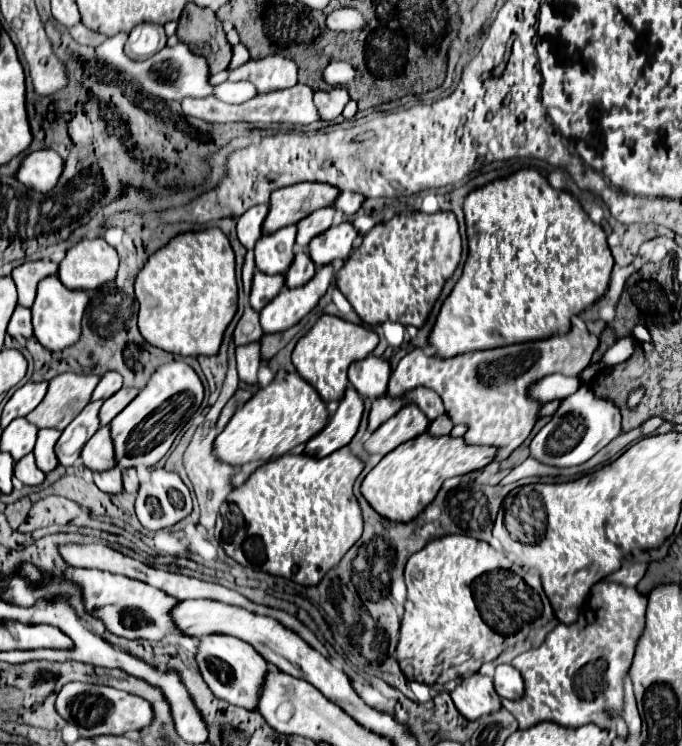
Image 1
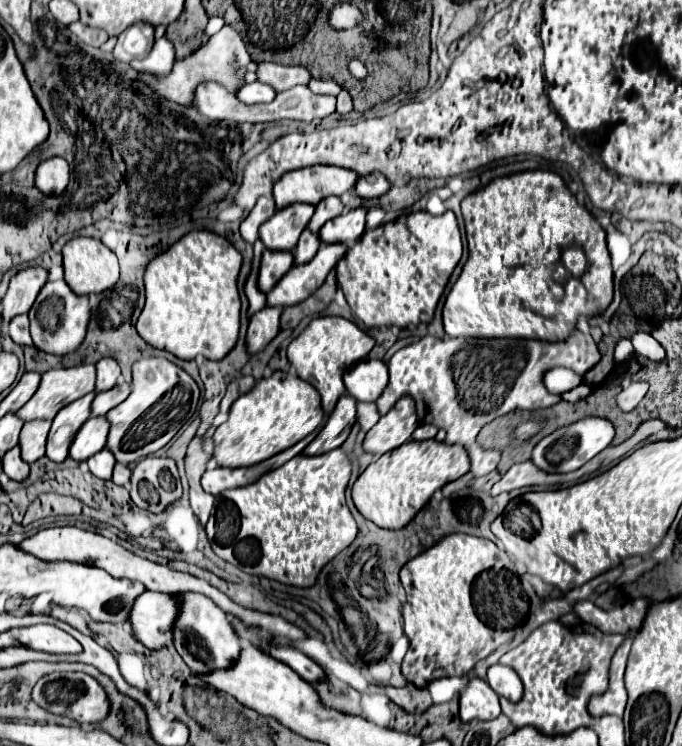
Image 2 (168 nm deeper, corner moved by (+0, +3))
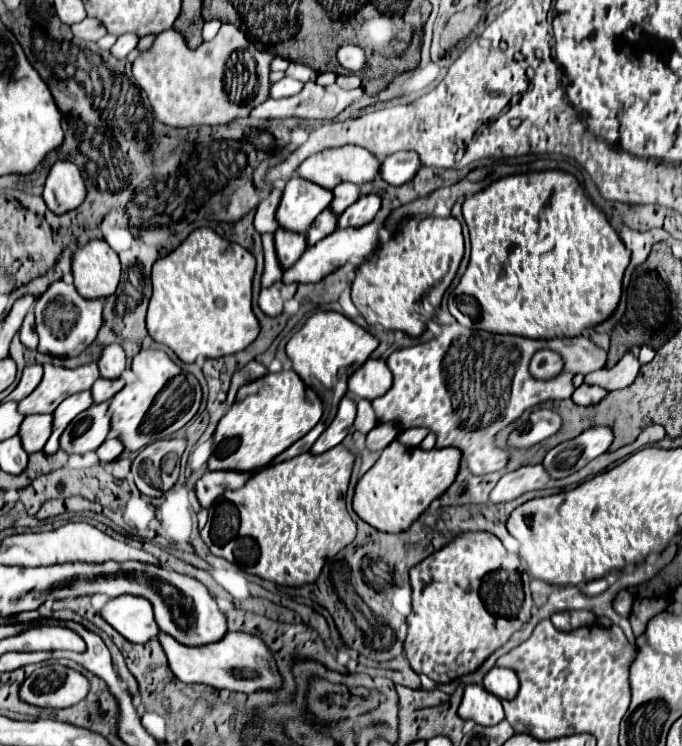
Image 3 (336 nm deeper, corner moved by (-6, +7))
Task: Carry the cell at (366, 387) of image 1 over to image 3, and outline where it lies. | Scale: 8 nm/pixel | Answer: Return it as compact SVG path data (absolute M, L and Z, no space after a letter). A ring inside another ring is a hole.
M368 359L350 379L348 393L356 399L376 399L392 387L392 373L382 359Z

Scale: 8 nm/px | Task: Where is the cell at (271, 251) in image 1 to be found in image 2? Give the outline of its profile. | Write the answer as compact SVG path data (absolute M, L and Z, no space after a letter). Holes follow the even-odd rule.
M294 205L278 209L266 223L260 227L260 241L270 251L292 251L298 243L300 233L308 225L314 207Z

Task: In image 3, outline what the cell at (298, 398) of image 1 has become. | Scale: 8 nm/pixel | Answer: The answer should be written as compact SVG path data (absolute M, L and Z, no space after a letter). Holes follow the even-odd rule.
M294 371L268 373L262 379L238 389L234 405L220 419L214 433L214 455L208 459L210 471L250 473L270 465L282 451L302 439L322 417L320 397L304 385Z

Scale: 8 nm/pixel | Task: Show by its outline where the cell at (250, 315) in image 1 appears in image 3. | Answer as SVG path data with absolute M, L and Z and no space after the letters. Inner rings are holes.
M266 233L262 235L262 243L264 243L264 275L262 275L262 287L268 287L268 283L274 283L276 279L282 279L282 265L278 261L276 255L276 247L274 247L274 235Z

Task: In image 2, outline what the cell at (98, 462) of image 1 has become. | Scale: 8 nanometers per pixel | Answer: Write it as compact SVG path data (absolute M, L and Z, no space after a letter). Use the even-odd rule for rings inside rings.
M106 417L88 419L74 437L74 443L70 445L70 457L76 461L86 461L92 455L100 453L106 447L108 427L110 423Z

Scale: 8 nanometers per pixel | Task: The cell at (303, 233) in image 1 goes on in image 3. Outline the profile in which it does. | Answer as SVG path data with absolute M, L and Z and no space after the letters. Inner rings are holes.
M340 183L334 191L334 199L332 199L332 211L336 211L336 215L342 215L346 207L350 207L352 203L356 203L356 199L360 197L360 187L352 185L352 183Z

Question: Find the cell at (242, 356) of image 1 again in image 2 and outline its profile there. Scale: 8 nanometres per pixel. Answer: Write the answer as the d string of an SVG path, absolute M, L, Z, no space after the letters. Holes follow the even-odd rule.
M264 307L250 319L246 333L246 351L248 355L260 353L280 331L280 313L282 307Z

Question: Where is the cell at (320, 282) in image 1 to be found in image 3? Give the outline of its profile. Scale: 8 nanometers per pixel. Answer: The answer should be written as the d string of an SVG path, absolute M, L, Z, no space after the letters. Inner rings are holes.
M376 217L374 221L362 225L362 227L346 227L346 229L336 229L334 233L330 233L328 237L324 237L322 241L318 241L316 245L308 247L302 257L288 269L284 271L284 283L316 283L320 279L324 279L326 275L334 273L338 267L346 265L348 261L354 261L358 257L366 257L370 253L376 251L376 247L380 245L380 229L384 227L386 217Z

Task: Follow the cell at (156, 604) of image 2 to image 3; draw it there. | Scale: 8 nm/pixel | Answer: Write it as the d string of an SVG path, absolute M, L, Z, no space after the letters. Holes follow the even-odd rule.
M120 595L110 599L102 607L100 615L130 643L146 643L160 631L152 615L152 605L144 599L136 599L134 595Z

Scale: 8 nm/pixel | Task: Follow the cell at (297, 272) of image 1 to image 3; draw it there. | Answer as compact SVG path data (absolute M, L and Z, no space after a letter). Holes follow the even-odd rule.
M330 207L324 209L322 215L312 223L312 227L308 231L308 245L318 243L320 239L324 239L332 231L336 231L336 227L338 227L338 215L334 215Z

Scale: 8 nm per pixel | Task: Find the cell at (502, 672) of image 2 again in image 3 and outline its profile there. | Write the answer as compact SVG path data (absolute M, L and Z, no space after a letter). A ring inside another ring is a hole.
M494 667L486 673L482 687L486 687L486 691L496 695L498 699L512 699L518 693L518 677L510 669Z

